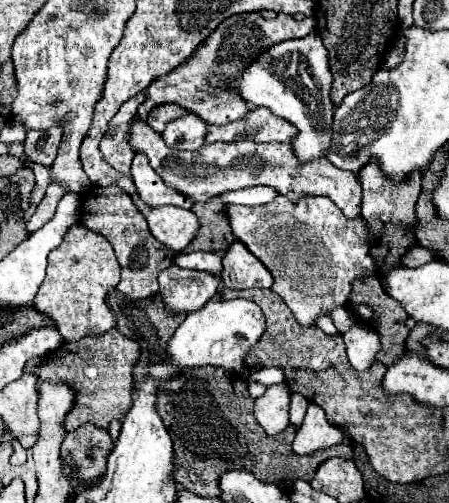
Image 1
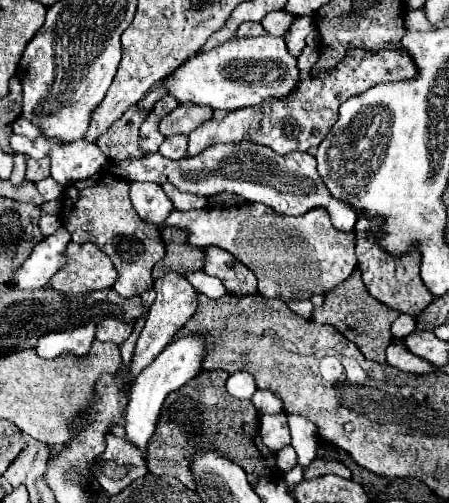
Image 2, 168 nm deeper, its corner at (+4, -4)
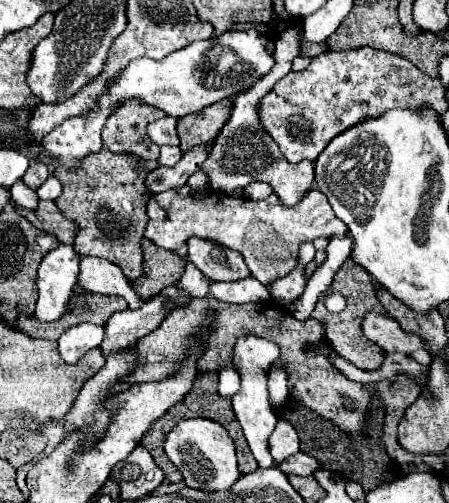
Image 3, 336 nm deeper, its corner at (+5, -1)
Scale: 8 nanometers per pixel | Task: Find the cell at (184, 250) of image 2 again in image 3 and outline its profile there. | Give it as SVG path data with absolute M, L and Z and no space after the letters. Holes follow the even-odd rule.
M143 239L141 243L143 243L141 245L143 247L143 275L141 279L135 279L131 287L143 301L147 301L155 297L167 285L173 285L179 281L179 277L183 275L185 261L177 253L159 249L147 239Z

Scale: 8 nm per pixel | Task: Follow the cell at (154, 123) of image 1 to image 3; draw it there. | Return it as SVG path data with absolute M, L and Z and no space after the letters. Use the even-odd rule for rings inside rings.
M223 99L221 103L213 103L205 107L197 115L185 115L185 119L177 121L177 131L181 139L181 151L191 151L193 147L205 143L213 145L221 127L227 123L231 115L231 99Z

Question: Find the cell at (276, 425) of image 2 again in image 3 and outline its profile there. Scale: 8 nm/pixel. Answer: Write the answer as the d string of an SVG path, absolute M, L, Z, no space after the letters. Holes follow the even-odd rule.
M281 419L277 423L277 429L273 431L273 435L269 437L269 449L271 449L271 455L273 455L273 463L275 465L279 465L287 457L299 453L299 437L297 437L297 431L293 427L289 427L289 423L285 423Z

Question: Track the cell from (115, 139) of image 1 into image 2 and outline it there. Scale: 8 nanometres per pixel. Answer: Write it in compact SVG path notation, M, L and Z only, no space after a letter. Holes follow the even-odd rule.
M132 106L120 120L114 122L114 126L108 128L106 134L96 140L98 148L112 164L130 158L142 158L142 152L138 148L138 128L146 116L148 114L142 112L138 106Z

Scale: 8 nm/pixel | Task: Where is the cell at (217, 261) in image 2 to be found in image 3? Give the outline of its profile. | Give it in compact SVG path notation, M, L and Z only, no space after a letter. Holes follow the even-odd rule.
M193 237L187 241L189 261L211 281L235 281L249 277L249 269L239 251L225 249L219 243Z

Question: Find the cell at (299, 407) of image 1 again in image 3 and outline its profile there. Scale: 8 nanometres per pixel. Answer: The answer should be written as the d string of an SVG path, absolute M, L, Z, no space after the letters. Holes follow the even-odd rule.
M297 453L297 455L291 455L287 461L283 461L279 465L279 469L283 473L297 473L297 475L313 475L317 469L319 469L319 461L313 459L311 455L307 457L305 453Z

